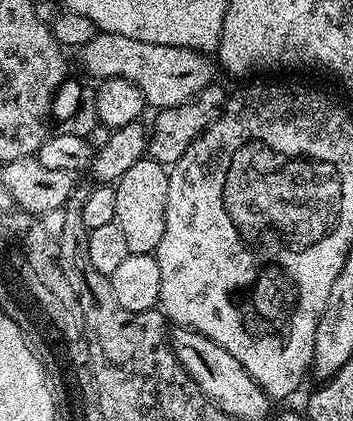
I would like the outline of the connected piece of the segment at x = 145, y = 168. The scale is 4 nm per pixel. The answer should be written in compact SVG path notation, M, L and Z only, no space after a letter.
M149 158L136 162L113 185L116 208L113 223L120 226L124 239L128 242L130 254L154 254L160 246L160 238L164 238L164 218L168 206L167 165Z

